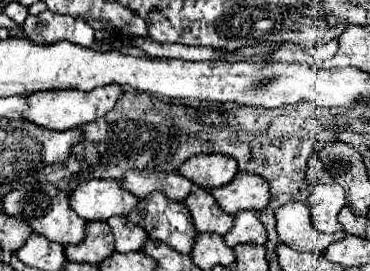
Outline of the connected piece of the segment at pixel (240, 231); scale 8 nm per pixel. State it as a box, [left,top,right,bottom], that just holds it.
[223,210,267,246]

